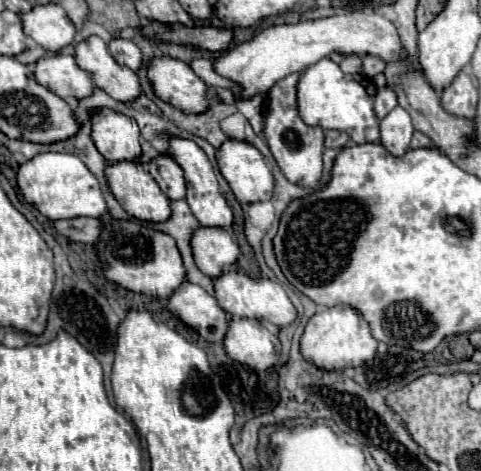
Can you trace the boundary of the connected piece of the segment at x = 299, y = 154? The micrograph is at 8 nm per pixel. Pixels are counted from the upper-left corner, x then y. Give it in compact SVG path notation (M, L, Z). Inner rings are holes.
M290 73L288 77L280 79L270 91L268 91L268 107L266 107L266 119L264 123L264 139L272 151L272 157L276 159L280 171L290 183L302 185L302 187L316 187L318 179L322 175L322 147L324 147L324 131L320 127L306 125L296 109L296 83L300 73Z

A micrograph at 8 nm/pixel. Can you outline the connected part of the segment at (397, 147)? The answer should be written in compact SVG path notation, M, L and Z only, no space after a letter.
M402 107L392 109L380 121L380 141L394 157L402 157L410 149L412 133L414 133L414 127L412 127L410 115Z

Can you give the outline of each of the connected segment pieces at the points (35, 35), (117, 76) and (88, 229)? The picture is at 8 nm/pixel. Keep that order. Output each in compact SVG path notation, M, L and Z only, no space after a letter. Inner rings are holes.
M54 3L32 7L30 11L20 13L20 19L26 35L30 35L40 47L52 53L70 45L76 33L76 27L72 25L64 9Z
M88 37L76 45L74 59L78 67L94 75L94 85L116 101L132 101L140 95L134 71L120 67L100 37Z
M74 217L74 219L58 219L54 227L60 235L78 241L78 243L94 243L100 235L100 221L92 217Z

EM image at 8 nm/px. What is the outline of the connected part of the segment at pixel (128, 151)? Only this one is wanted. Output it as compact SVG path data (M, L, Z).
M108 107L92 111L90 137L110 163L132 161L140 155L140 131L136 121Z

